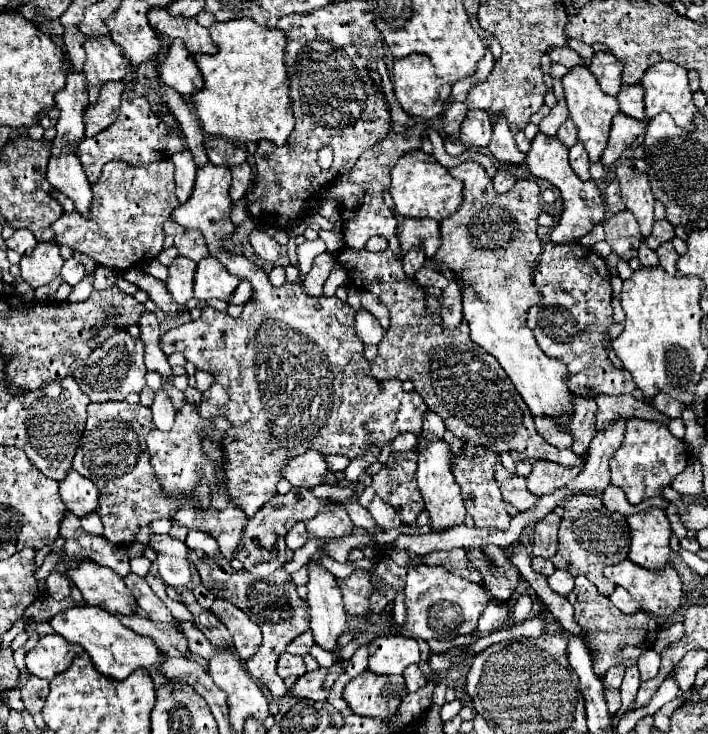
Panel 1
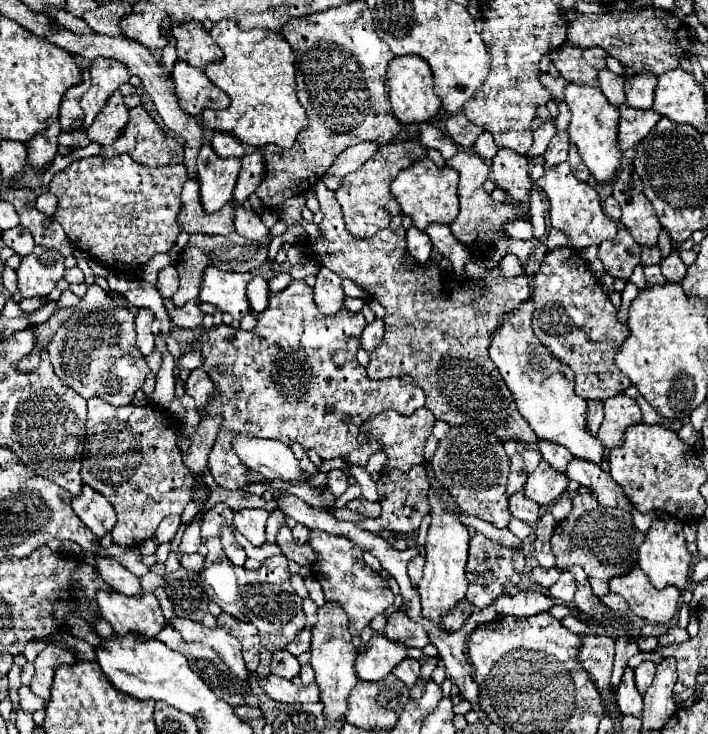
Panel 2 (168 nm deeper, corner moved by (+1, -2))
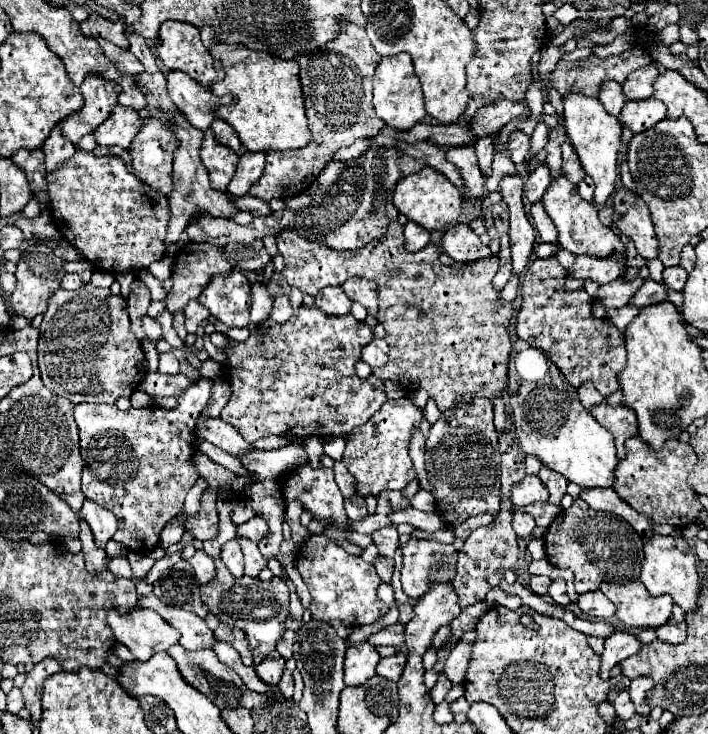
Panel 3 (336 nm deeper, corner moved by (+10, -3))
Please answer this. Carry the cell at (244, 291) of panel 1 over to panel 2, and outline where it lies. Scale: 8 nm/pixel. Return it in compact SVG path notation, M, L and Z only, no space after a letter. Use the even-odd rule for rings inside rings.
M254 276L248 284L248 302L254 314L262 312L268 302L268 282L262 276Z

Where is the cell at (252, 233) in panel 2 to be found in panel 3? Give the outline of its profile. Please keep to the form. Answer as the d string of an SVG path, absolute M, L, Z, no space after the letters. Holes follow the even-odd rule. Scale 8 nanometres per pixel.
M175 115L173 121L173 131L179 139L179 147L175 151L175 161L173 161L173 191L169 193L169 225L167 225L167 243L177 243L179 235L185 231L185 227L189 227L189 223L193 223L197 217L201 217L203 213L211 215L211 217L233 217L237 213L237 209L233 207L231 199L227 193L215 191L209 185L209 175L205 171L205 165L201 163L199 157L199 149L203 143L203 133L195 127L191 127L191 123L183 117L183 115Z

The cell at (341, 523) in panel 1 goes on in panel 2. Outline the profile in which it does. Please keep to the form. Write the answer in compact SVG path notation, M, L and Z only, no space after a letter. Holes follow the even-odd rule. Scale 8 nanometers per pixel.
M310 530L310 546L318 550L318 566L314 566L314 578L322 584L326 600L336 600L348 614L348 628L352 636L358 636L374 616L382 614L394 604L394 594L380 574L368 568L362 560L362 550L346 536L328 534L322 530Z

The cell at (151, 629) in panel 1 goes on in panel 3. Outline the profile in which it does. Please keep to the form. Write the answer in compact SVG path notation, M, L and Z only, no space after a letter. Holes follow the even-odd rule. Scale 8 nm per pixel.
M173 645L173 647L169 649L169 655L175 659L181 677L183 677L191 687L195 687L199 693L203 693L211 703L215 703L219 709L245 707L245 709L251 709L251 711L253 711L253 709L259 711L259 709L269 709L269 707L273 707L275 703L279 703L279 701L271 699L269 695L261 695L261 693L249 691L249 689L245 687L245 683L241 681L241 677L239 677L233 669L225 667L225 665L213 655L211 649L187 651L187 649L183 649L181 645Z

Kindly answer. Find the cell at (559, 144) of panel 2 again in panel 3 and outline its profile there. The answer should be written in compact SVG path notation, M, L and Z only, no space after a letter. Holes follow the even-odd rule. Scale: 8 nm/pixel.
M547 165L537 167L537 169L529 175L529 179L527 179L527 183L525 183L525 195L527 195L527 199L529 199L531 203L537 203L537 201L541 199L541 195L547 191L549 183L551 183L549 167L547 167Z

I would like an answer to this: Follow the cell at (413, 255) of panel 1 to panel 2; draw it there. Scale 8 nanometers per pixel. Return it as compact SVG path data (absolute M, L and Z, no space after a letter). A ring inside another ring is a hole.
M410 226L408 232L406 232L406 242L408 242L408 252L410 256L420 262L420 264L426 264L430 260L430 252L432 252L432 242L430 238L420 232L418 228Z

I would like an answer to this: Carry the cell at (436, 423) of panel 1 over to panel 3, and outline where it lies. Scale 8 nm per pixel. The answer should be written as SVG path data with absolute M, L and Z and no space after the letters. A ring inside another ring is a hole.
M391 399L383 403L383 407L373 415L373 419L369 419L369 423L355 427L347 435L345 467L355 477L357 495L379 497L387 489L405 489L409 481L417 479L413 461L409 459L409 441L411 433L421 423L421 417L423 413L409 399Z

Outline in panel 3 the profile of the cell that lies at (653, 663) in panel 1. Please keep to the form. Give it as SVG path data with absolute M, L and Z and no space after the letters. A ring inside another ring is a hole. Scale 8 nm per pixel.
M637 677L631 681L631 701L639 715L647 715L651 709L647 705L647 693L651 691L653 681L647 677Z

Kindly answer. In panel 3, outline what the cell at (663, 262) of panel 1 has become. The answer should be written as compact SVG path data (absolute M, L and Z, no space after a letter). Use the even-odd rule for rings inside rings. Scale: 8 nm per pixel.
M665 267L663 271L663 281L667 287L675 289L675 291L681 291L685 287L685 281L687 281L687 271L683 267Z

